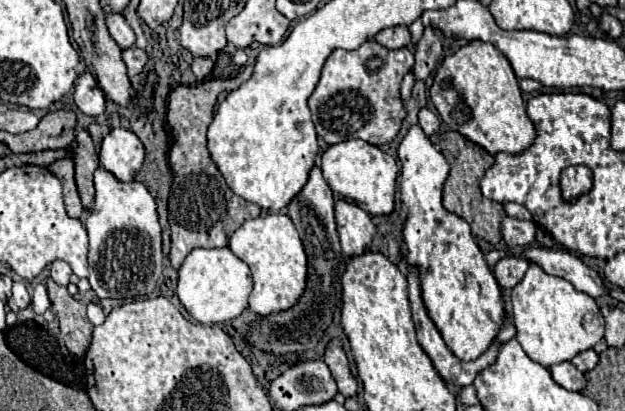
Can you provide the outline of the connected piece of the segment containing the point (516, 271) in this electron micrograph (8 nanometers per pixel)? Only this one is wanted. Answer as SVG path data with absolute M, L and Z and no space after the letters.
M504 256L502 260L496 262L494 266L494 276L498 280L498 284L504 288L504 290L510 290L514 288L526 274L528 270L528 262L524 258L518 258L518 256Z

